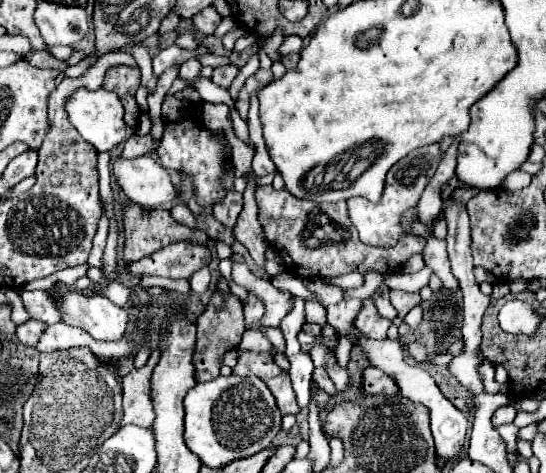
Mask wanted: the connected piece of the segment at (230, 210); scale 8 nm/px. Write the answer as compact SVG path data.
M227 193L227 197L213 207L213 215L227 227L235 227L237 217L243 211L243 195L241 193Z

